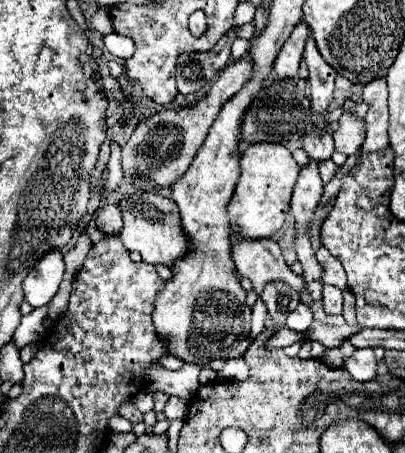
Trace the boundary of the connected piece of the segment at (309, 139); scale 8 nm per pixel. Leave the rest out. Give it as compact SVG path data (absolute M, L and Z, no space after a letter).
M314 128L304 136L302 148L306 150L308 156L316 158L316 162L322 162L326 158L332 156L334 152L334 142L332 142L332 134L328 134L322 128Z

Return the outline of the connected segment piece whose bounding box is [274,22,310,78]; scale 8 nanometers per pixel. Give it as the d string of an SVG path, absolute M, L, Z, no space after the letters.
M302 22L294 28L290 38L282 46L278 58L274 60L274 72L280 78L296 78L298 66L300 66L300 60L302 60L302 52L304 52L304 40L308 38L308 34L310 34L310 30Z

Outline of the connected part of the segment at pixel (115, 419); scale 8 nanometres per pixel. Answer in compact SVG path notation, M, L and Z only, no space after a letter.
M112 416L108 426L112 432L132 432L132 422L122 418L122 416Z

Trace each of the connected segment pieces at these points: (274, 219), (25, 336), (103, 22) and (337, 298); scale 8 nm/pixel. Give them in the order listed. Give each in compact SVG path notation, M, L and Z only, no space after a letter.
M250 144L242 152L242 176L228 204L230 214L230 238L236 240L260 240L272 238L284 224L290 208L292 188L296 184L300 166L292 158L292 152L282 144Z
M42 306L42 308L32 310L28 316L22 316L20 326L14 332L14 346L16 348L22 348L22 346L32 344L32 342L38 342L44 336L42 320L46 318L46 314L48 314L48 306Z
M99 9L93 16L91 27L93 30L97 30L105 35L114 31L110 17L102 9Z
M324 284L322 292L324 292L324 298L322 298L324 310L328 314L340 314L342 312L342 290L332 284Z

